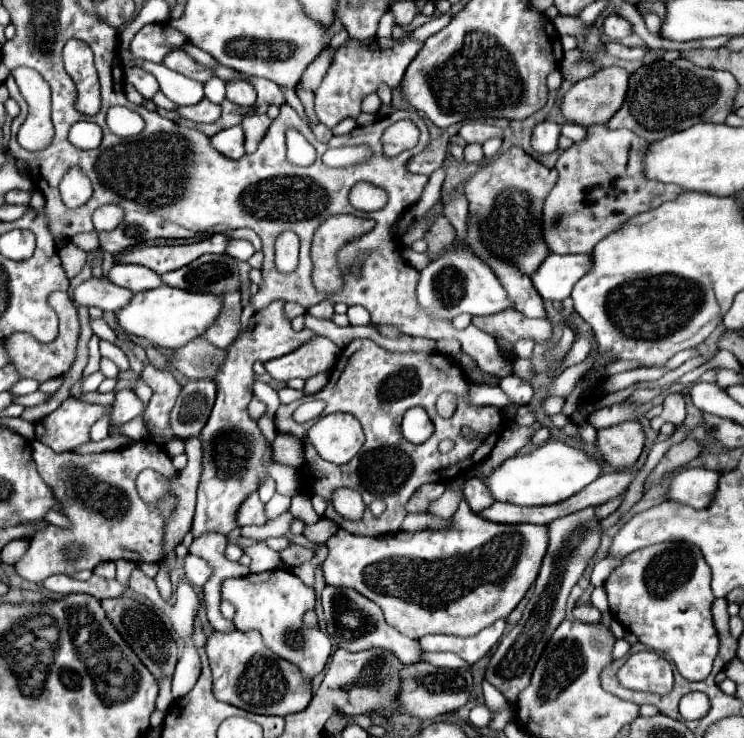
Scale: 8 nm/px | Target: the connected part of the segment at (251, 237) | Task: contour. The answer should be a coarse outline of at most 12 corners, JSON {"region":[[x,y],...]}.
{"region":[[252,229],[224,231],[228,237],[248,239],[256,251],[260,251],[260,237]]}

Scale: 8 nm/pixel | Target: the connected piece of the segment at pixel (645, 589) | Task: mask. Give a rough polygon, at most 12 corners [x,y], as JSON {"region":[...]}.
{"region":[[692,543],[624,557],[612,617],[688,681],[718,655],[710,567]]}

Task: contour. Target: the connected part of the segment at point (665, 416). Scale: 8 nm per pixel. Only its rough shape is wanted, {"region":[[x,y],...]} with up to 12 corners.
{"region":[[668,393],[664,397],[662,415],[654,417],[652,429],[662,423],[680,425],[686,417],[682,395]]}

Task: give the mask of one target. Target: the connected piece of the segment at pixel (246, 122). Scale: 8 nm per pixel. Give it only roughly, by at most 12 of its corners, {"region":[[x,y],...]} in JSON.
{"region":[[258,113],[242,119],[244,149],[254,153],[272,121]]}

